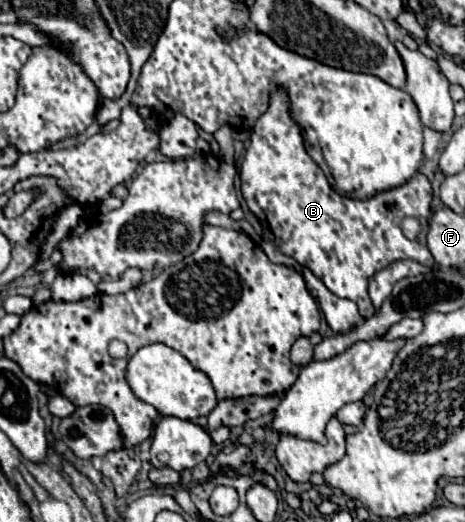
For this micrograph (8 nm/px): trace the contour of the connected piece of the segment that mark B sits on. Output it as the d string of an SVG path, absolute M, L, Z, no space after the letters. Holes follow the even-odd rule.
M284 89L272 93L268 111L252 127L240 179L242 195L248 209L262 223L264 237L284 255L294 257L302 267L320 277L334 295L352 299L360 307L362 317L372 317L376 311L368 297L368 279L374 273L400 259L414 259L428 267L434 265L434 257L426 247L432 201L432 187L426 175L416 173L400 187L368 199L352 199L350 217L344 205L346 199L332 189L322 169L306 153L300 129L290 117L290 101ZM404 217L416 217L422 225L414 241L406 239L400 229Z

